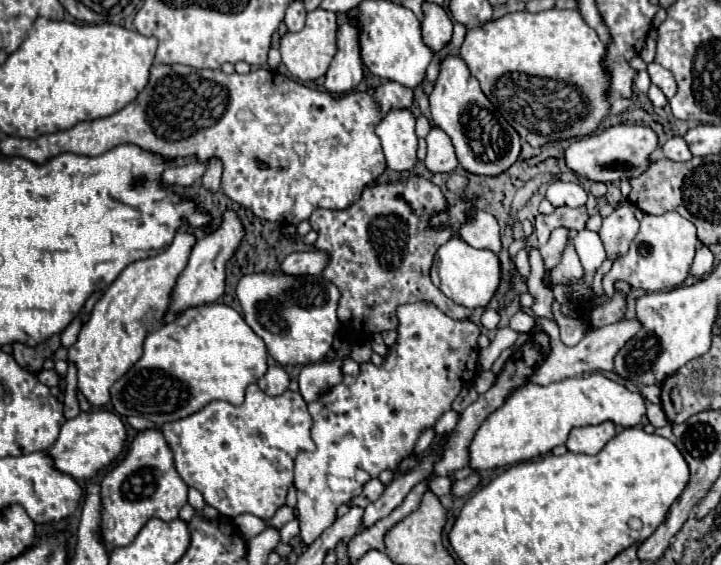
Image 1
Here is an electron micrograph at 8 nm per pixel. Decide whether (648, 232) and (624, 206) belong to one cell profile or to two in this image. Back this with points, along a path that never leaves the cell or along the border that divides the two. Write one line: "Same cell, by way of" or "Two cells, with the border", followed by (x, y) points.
Two cells, with the border (614, 262), (624, 258), (624, 256), (629, 252), (629, 249), (631, 248), (631, 243), (633, 243), (633, 241), (637, 238), (640, 222)

